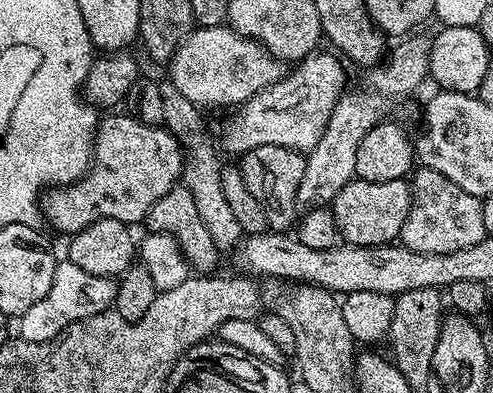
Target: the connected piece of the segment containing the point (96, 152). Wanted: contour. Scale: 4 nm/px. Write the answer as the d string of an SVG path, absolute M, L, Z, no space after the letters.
M126 112L118 113L104 116L95 130L93 157L97 164L94 168L74 185L46 190L41 213L57 232L74 235L89 227L89 223L106 217L138 226L138 221L146 222L153 203L182 178L183 149L179 140L168 129L147 125Z

